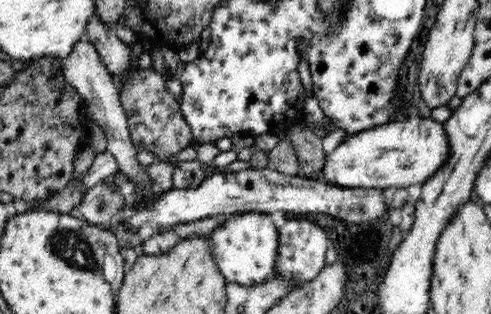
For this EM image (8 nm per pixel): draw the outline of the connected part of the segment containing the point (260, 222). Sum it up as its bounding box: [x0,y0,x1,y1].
[210,212,278,287]

